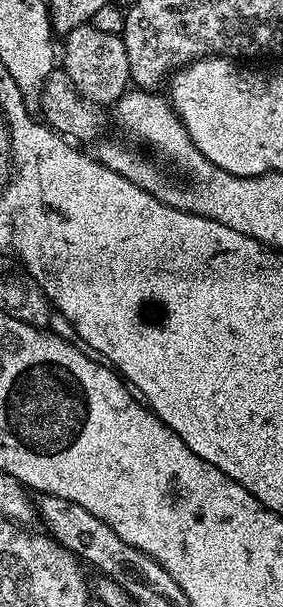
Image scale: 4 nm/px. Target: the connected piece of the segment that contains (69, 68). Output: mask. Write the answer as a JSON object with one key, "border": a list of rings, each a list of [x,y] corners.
{"border":[[[89,23],[79,25],[73,31],[69,31],[61,41],[61,69],[67,74],[75,90],[77,90],[84,99],[90,101],[96,107],[114,106],[124,93],[128,92],[132,84],[131,72],[129,71],[129,55],[125,55],[125,43],[120,34],[110,34],[104,31],[97,31]]]}

